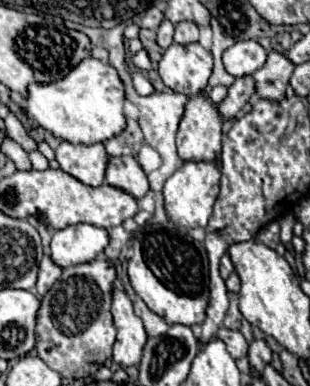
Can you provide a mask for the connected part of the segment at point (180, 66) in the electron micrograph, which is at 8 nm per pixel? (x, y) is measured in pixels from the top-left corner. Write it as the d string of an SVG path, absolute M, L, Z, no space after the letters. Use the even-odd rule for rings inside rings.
M172 43L160 61L160 77L172 91L194 97L208 85L212 65L212 53L200 43Z

